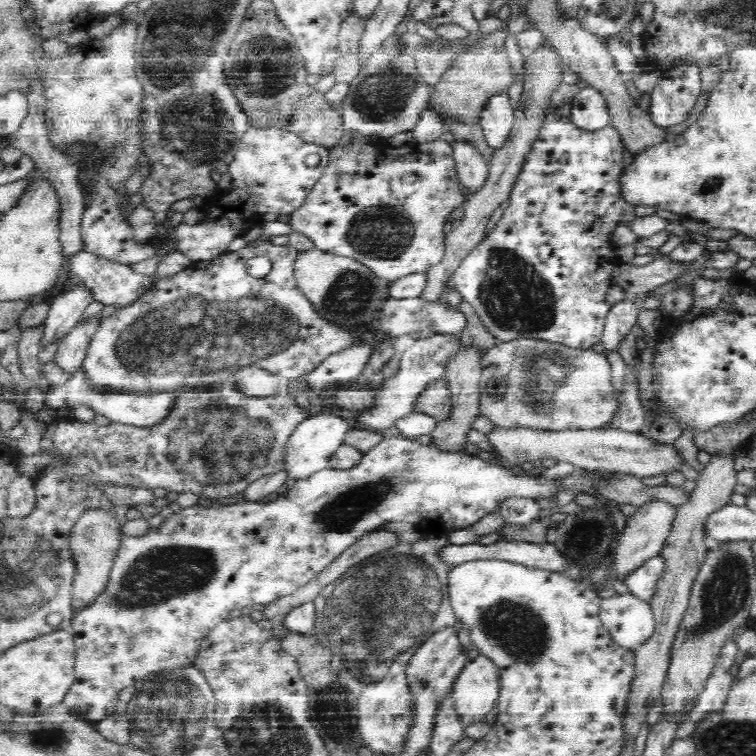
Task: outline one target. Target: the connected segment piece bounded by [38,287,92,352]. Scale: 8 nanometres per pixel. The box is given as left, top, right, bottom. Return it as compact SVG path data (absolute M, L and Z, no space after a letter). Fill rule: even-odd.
M73 288L61 291L48 305L46 318L41 324L38 338L38 352L44 352L48 346L58 344L70 330L76 328L82 318L85 307L92 302L87 288Z

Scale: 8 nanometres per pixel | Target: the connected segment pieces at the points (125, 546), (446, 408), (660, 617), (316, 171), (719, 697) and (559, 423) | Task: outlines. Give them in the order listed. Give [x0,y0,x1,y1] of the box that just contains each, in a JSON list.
[[64,435,592,722],[414,379,452,421],[627,457,737,738],[163,127,328,262],[687,642,738,723],[479,337,621,433]]

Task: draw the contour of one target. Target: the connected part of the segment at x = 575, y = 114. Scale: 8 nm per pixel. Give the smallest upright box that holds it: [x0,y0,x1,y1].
[569,83,610,131]

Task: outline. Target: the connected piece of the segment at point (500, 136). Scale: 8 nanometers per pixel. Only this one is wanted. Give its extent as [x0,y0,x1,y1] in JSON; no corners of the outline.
[477,94,514,151]

